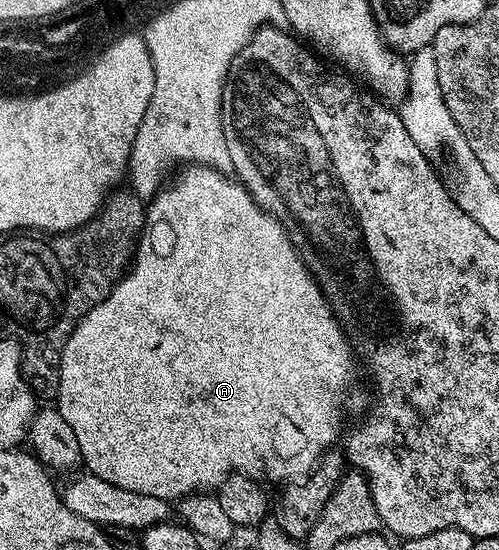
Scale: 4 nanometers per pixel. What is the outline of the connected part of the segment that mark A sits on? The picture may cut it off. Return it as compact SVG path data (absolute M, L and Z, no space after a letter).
M190 165L181 168L175 176L161 188L155 197L151 198L150 204L147 206L144 232L140 234L140 239L136 243L136 252L128 272L120 278L120 282L112 289L110 296L102 299L102 303L94 306L76 324L76 330L72 332L68 342L64 344L62 359L60 360L60 386L54 398L55 404L60 410L62 419L66 419L66 423L70 423L70 428L74 430L74 436L78 438L78 451L83 468L98 479L106 479L106 483L114 483L114 487L122 487L126 491L138 491L140 495L154 495L155 498L176 503L181 497L188 496L189 493L215 490L231 473L241 473L247 477L253 477L255 481L261 483L269 483L268 481L299 482L312 472L312 468L316 466L320 456L333 448L341 436L340 408L348 401L348 392L352 389L352 380L356 377L356 365L358 366L354 350L348 344L348 338L344 336L344 330L341 329L339 321L332 313L332 308L329 307L328 301L324 298L320 285L312 278L310 271L296 254L292 240L288 238L288 232L282 227L282 223L271 217L265 209L258 207L258 203L244 190L239 181L233 179L228 173L220 173L217 169L211 169L205 165Z

